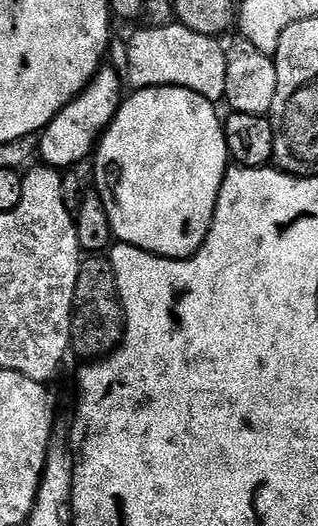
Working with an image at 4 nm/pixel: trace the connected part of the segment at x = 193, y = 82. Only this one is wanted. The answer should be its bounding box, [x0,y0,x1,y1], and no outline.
[125,23,226,103]

